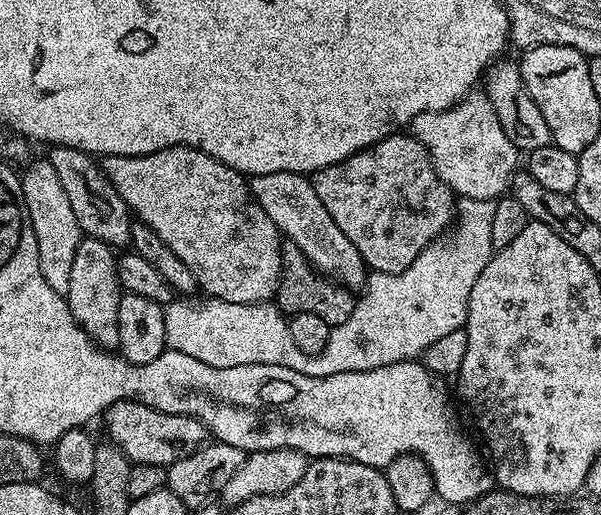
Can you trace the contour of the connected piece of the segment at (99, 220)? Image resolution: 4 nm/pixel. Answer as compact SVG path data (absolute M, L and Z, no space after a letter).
M51 146L49 151L50 164L56 169L56 177L60 177L60 185L64 185L64 193L68 193L76 225L82 230L83 236L104 241L115 249L129 248L132 212L120 193L116 193L112 181L108 181L108 177L102 172L99 160L71 147Z

